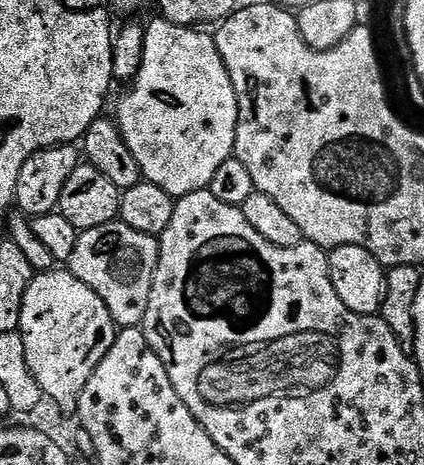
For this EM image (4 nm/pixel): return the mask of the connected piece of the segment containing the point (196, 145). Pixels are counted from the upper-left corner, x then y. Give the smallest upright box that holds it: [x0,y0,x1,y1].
[116,17,238,197]

